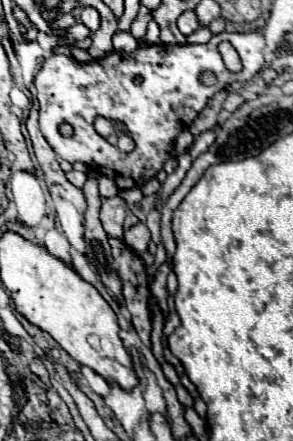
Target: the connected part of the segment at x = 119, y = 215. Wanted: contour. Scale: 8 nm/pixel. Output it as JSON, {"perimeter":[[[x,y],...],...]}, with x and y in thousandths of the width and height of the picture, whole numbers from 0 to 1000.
{"perimeter":[[[375,447],[375,451],[348,456],[341,501],[348,501],[348,515],[369,533],[416,542],[423,492],[430,492],[430,460],[410,447]]]}

